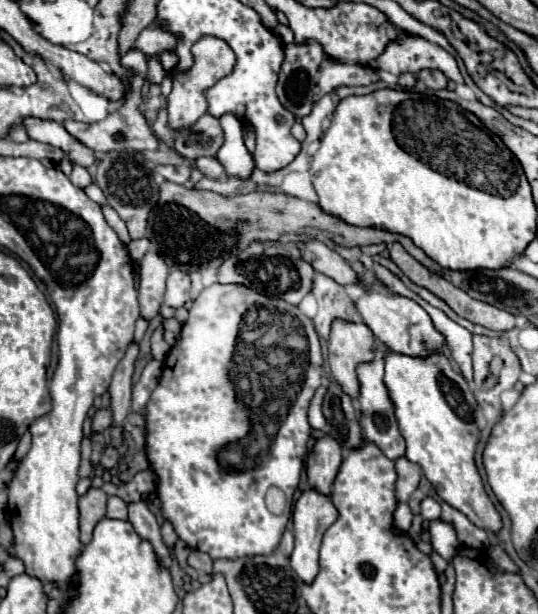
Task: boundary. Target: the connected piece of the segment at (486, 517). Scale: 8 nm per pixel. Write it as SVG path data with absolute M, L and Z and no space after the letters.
M380 344L378 350L386 356L384 382L396 406L400 434L406 440L406 458L422 468L424 476L444 502L462 512L474 526L496 536L502 530L502 518L490 502L474 462L478 446L478 404L466 380L462 374L454 372L444 354L410 358L402 354L388 354L384 344Z

